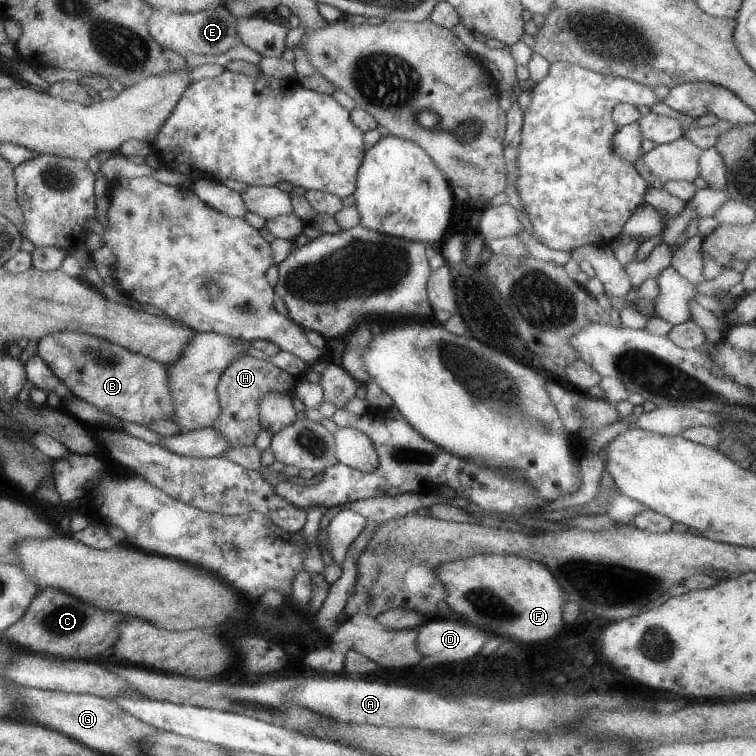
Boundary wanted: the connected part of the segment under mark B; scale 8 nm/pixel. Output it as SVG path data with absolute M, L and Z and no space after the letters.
M71 331L45 335L37 342L36 352L54 376L66 384L73 397L116 419L146 427L151 421L172 417L173 403L164 363L125 350L105 339Z

